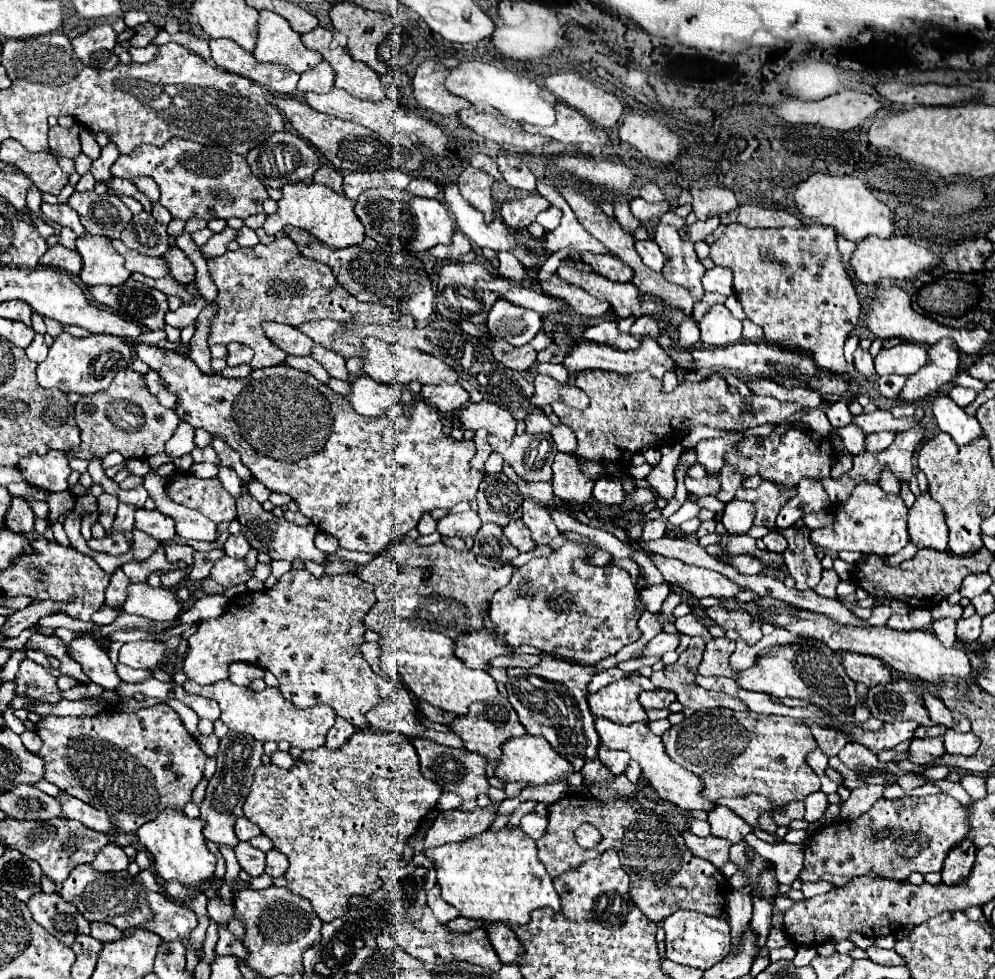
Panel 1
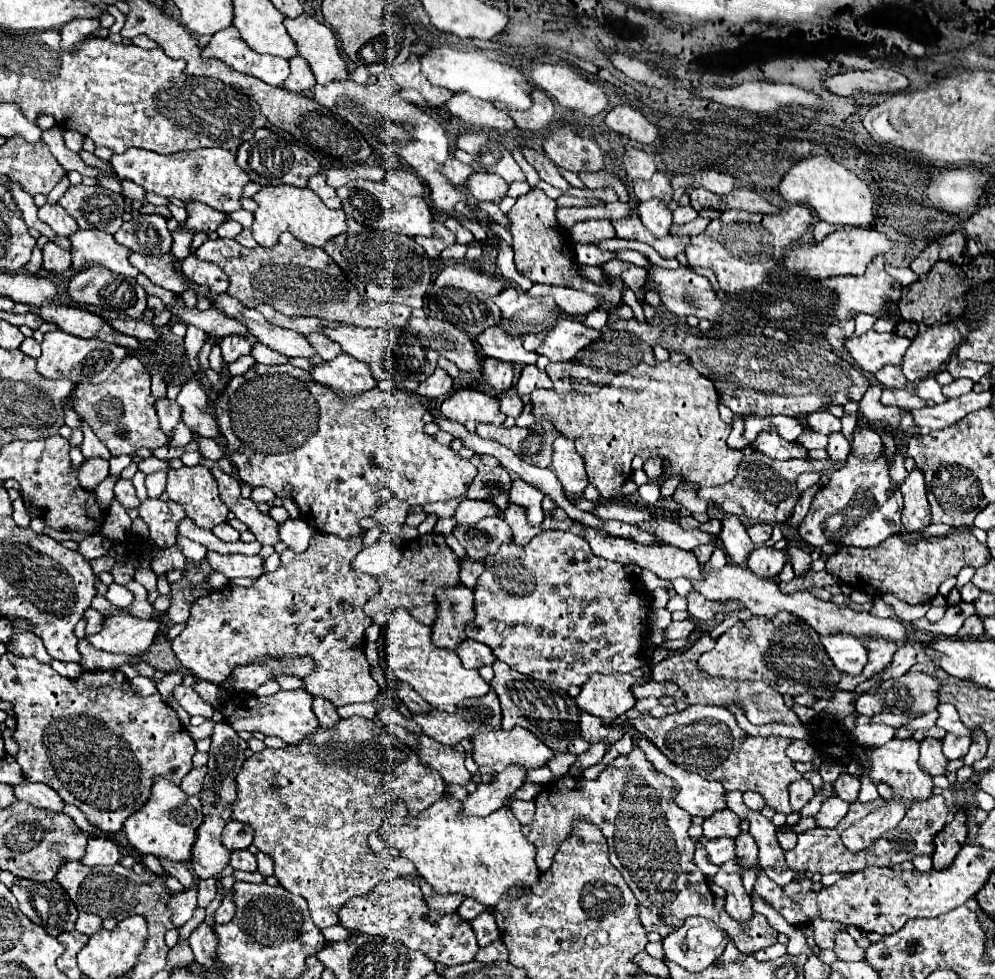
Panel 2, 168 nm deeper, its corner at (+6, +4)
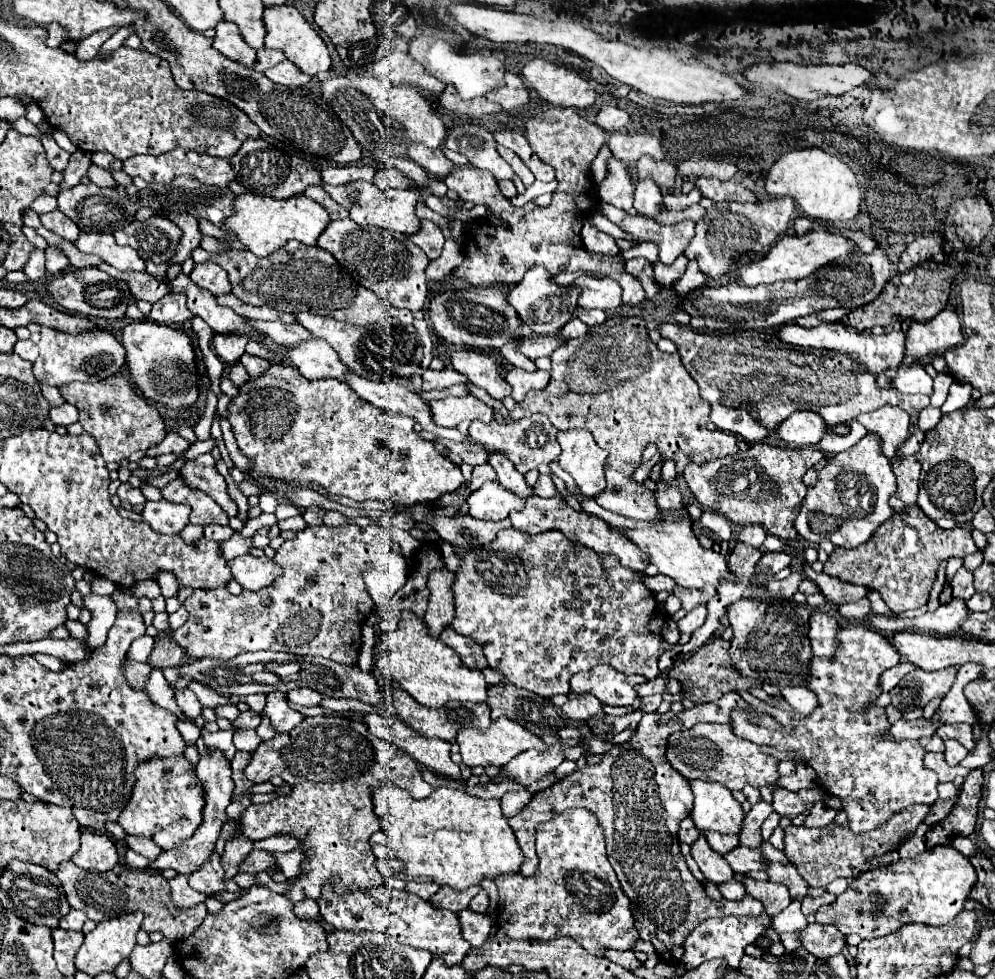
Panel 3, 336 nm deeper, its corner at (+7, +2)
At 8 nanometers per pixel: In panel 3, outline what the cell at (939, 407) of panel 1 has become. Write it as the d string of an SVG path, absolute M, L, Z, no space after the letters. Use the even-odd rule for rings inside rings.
M906 361L898 367L892 385L902 393L924 393L932 395L932 377L924 371L918 361Z

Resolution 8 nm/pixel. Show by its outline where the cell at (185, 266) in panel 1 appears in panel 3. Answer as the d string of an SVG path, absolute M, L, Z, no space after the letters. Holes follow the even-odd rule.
M198 263L194 265L194 271L190 273L190 279L194 283L200 283L200 287L212 291L212 295L222 295L222 293L230 293L230 281L228 281L228 273L216 265L216 263Z

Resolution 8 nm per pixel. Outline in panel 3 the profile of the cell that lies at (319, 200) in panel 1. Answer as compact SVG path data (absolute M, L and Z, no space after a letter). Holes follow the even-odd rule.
M244 193L234 197L234 213L222 223L220 229L234 233L244 243L244 249L252 251L256 257L266 257L284 247L292 239L298 239L304 245L316 245L328 221L330 217L326 209L320 203L308 199L306 195L280 201L272 197L258 197L254 193Z

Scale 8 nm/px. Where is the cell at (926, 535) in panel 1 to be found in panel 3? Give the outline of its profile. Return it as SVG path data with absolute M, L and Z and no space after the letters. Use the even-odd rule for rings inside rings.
M904 455L900 461L892 461L892 471L896 475L896 495L892 495L890 503L892 509L900 513L902 509L916 505L920 463L912 455Z

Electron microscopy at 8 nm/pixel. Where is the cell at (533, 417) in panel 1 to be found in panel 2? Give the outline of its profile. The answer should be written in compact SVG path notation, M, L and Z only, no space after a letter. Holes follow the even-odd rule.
M511 389L511 391L507 391L507 395L503 395L501 397L501 411L505 413L505 415L511 415L511 417L519 417L521 413L523 413L523 401L521 401L521 397L515 393L515 389Z

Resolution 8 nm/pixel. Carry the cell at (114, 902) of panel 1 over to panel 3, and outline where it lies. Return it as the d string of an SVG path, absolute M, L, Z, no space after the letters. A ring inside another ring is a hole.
M72 861L60 863L56 877L60 879L66 899L72 909L80 909L86 913L88 919L100 923L108 917L122 915L122 913L132 913L132 911L142 911L144 913L144 931L160 931L164 937L170 941L180 941L192 935L196 927L200 927L202 919L206 917L206 905L198 903L196 907L188 907L188 911L180 911L172 903L170 897L170 885L166 877L160 871L152 869L128 869L126 865L118 863L106 873L96 873L96 871L84 871L76 867Z

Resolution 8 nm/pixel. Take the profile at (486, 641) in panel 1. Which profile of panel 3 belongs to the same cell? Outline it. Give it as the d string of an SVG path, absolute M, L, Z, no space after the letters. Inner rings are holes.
M446 567L436 569L428 575L428 611L424 615L424 621L430 627L430 635L438 637L442 629L454 619L454 593L452 593L454 573L450 573Z

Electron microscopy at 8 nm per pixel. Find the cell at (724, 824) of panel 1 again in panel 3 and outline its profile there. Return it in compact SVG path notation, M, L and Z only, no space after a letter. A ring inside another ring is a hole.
M706 831L706 839L708 839L710 847L720 855L726 855L728 851L738 847L736 835L722 835L722 833L716 833L716 831Z

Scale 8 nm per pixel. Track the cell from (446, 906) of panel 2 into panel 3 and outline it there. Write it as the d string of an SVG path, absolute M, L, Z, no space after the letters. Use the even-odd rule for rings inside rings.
M442 887L436 895L432 895L432 905L434 907L442 907L448 911L462 911L468 907L468 903L472 901L472 897L480 891L480 887L468 887L468 891L452 891L452 887Z

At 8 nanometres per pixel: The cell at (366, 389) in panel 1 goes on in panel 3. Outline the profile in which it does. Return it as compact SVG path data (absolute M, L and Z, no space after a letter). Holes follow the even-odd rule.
M316 337L298 343L296 347L286 347L284 355L288 357L290 365L296 367L306 379L344 379L344 373L348 371L340 363L338 353Z

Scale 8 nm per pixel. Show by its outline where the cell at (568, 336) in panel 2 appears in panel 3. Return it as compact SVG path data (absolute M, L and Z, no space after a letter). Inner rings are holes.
M530 335L530 337L522 337L522 343L520 343L518 351L522 351L528 359L536 361L538 357L550 357L550 353L552 353L556 347L564 345L564 343L566 343L566 341L560 339L558 335L544 335L544 337L540 337L540 335Z

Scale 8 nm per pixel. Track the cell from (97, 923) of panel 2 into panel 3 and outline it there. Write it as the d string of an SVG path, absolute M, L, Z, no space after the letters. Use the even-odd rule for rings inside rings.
M70 909L70 913L60 919L58 927L60 927L60 929L70 929L70 931L80 931L82 925L84 925L84 921L86 921L86 915L84 915L82 911Z

